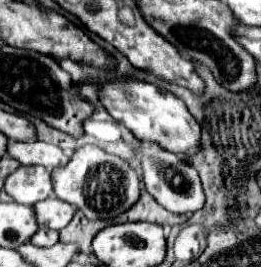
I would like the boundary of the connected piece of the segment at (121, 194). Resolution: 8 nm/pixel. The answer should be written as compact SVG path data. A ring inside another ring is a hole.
M85 145L77 149L65 167L53 169L51 179L55 187L55 197L71 203L79 211L83 211L85 217L91 221L115 219L117 215L125 213L139 201L143 189L139 175L131 169L131 165L125 159L105 153L95 145ZM85 181L87 181L87 191L83 191Z

